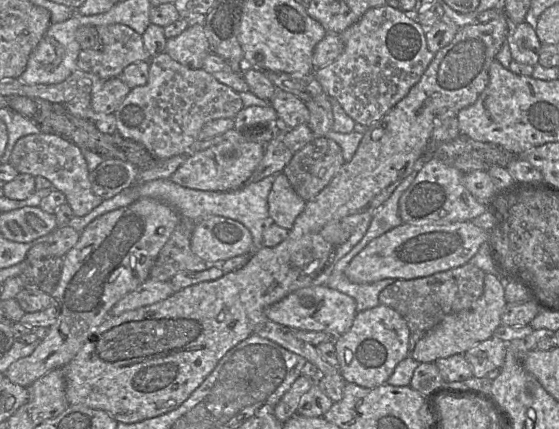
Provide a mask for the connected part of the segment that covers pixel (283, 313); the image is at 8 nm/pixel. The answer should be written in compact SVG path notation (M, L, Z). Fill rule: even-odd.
M325 285L301 288L265 310L266 318L274 323L290 329L327 332L333 339L351 328L356 314L356 302L352 297Z

